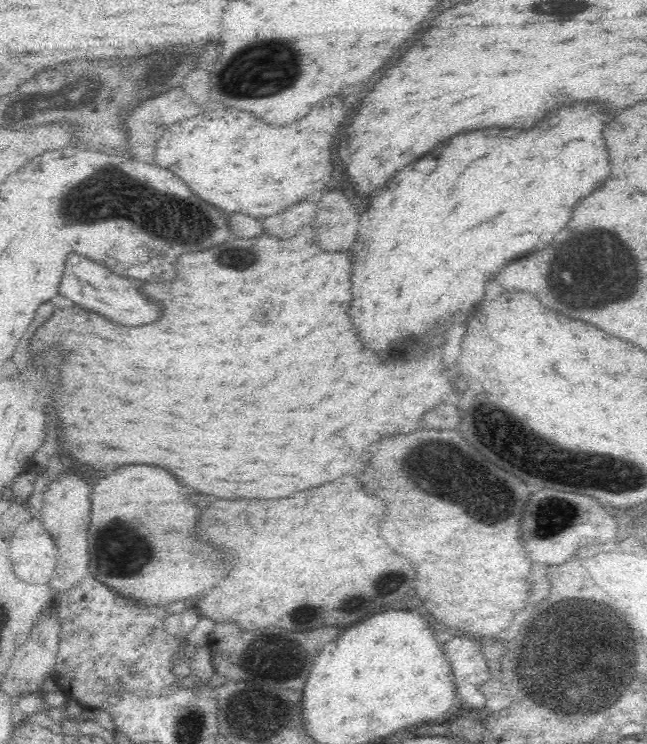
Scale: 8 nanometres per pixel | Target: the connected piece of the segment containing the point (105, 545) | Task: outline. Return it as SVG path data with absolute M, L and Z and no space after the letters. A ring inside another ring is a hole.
M124 466L104 476L92 490L92 528L88 532L92 574L114 592L140 600L142 606L162 606L212 590L230 568L220 568L224 560L218 548L194 538L198 514L198 508L182 494L182 484L160 466ZM156 530L162 530L162 542L146 542L152 534L156 536Z

